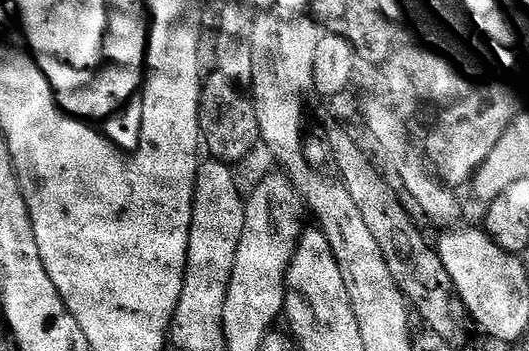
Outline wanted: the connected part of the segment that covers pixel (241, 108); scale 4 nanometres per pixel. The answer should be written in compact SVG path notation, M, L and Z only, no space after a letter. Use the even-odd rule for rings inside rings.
M210 70L201 81L199 125L201 137L208 154L214 159L234 161L241 159L261 139L257 109L252 98L240 86L219 70Z

